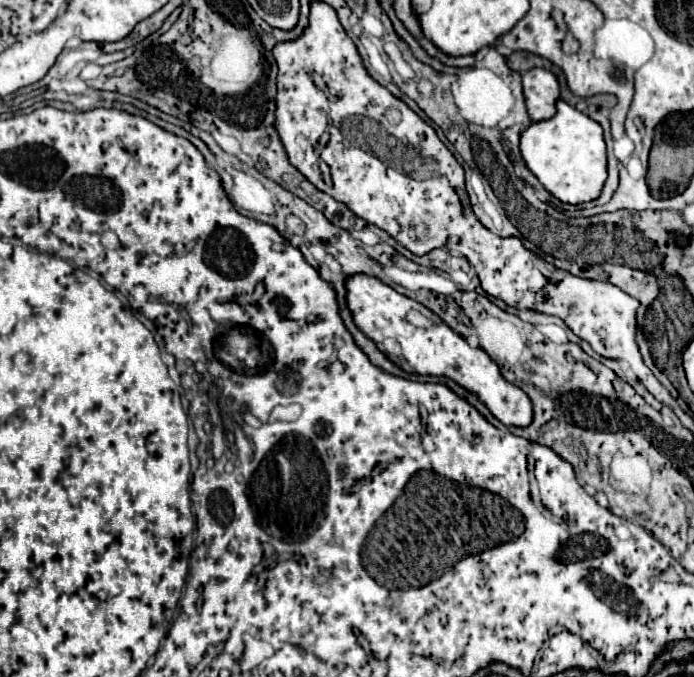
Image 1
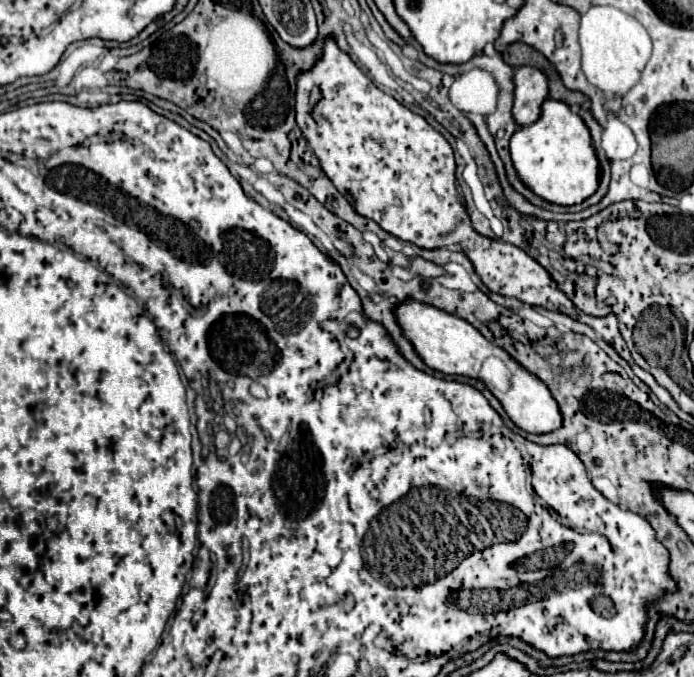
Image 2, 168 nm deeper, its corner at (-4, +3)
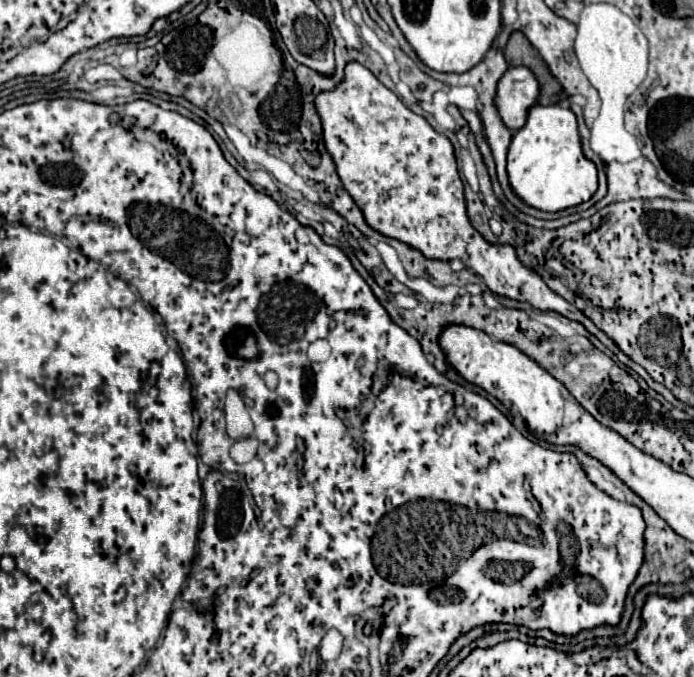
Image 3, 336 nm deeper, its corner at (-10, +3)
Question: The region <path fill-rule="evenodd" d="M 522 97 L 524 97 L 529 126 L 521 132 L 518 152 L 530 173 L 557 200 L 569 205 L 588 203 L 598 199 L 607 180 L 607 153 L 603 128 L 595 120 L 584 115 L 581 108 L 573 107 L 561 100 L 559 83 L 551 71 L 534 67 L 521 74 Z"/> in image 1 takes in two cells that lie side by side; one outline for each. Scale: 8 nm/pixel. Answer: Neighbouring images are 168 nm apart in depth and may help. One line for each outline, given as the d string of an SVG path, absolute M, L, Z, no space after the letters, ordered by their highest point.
M534 67L521 74L522 77L522 97L524 97L527 115L530 123L545 121L553 117L557 112L556 104L560 98L559 83L551 71Z
M561 98L557 101L556 109L557 112L553 114L553 117L545 119L545 121L530 123L521 132L518 141L518 152L522 161L530 173L543 185L543 188L557 200L575 206L579 203L588 203L593 201L593 199L598 199L600 194L602 194L603 186L608 176L603 128L591 117L584 115L581 108L573 107L566 101L561 100Z

